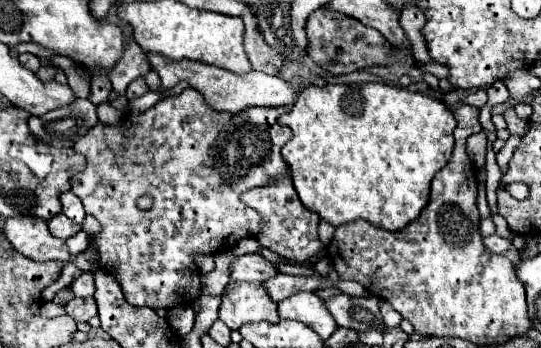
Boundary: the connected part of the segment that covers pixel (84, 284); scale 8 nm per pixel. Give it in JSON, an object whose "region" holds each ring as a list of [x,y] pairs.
{"region":[[[84,272],[81,277],[75,279],[71,285],[75,297],[91,297],[95,292],[95,283],[91,272]]]}

